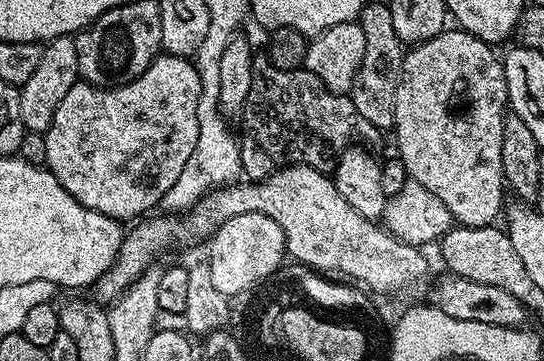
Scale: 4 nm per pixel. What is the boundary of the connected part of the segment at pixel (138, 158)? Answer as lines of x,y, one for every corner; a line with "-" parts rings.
166,54
156,56
155,61
136,80
130,80
128,84
120,84
118,88
96,88
93,84
76,82
69,90
69,94
65,94
65,98
61,98
60,104
57,105
57,114
53,114
53,122
49,126
49,130
43,133
45,158
47,159
45,166
55,175
57,182
61,182
61,186
65,190
69,190
69,194
73,194
73,198
77,198
77,202
81,202
81,206
85,206
89,210
97,210
97,214
105,214
120,222
128,222
127,220
131,219
134,221
136,218
150,213
152,211
150,208
154,204
155,207
162,205
163,196
169,190
169,186
173,186
173,182
177,182
177,177
180,176
185,162
189,162
189,157
193,154
193,146
197,146
197,130
199,129
197,102
200,94
201,78
194,63
186,56
168,56

